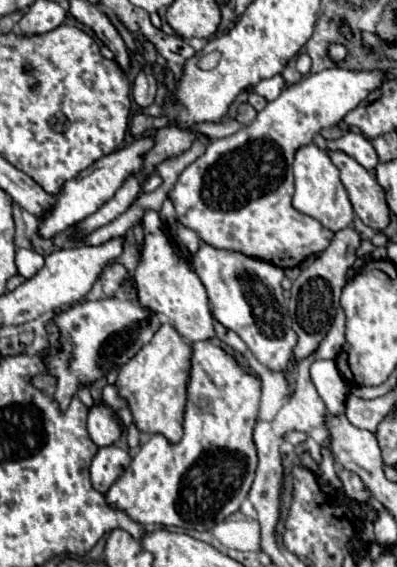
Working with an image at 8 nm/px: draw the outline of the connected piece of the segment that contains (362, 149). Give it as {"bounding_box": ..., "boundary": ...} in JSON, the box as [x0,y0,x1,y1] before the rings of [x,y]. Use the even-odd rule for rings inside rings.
{"bounding_box":[314,133,380,171],"boundary":[[[320,133],[314,137],[314,143],[324,149],[326,153],[332,153],[332,151],[344,151],[346,155],[350,155],[352,159],[356,159],[362,167],[366,167],[368,171],[374,171],[374,167],[380,163],[372,143],[360,135],[360,133],[344,133],[342,137],[338,139],[324,139]]]}

